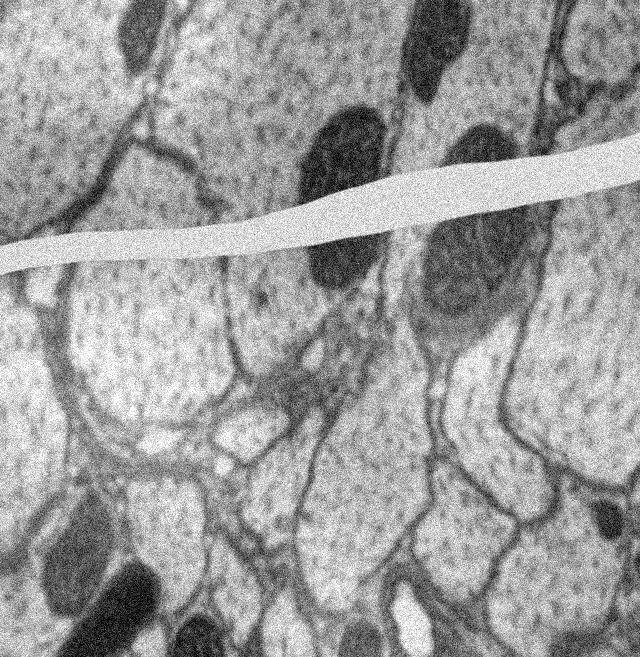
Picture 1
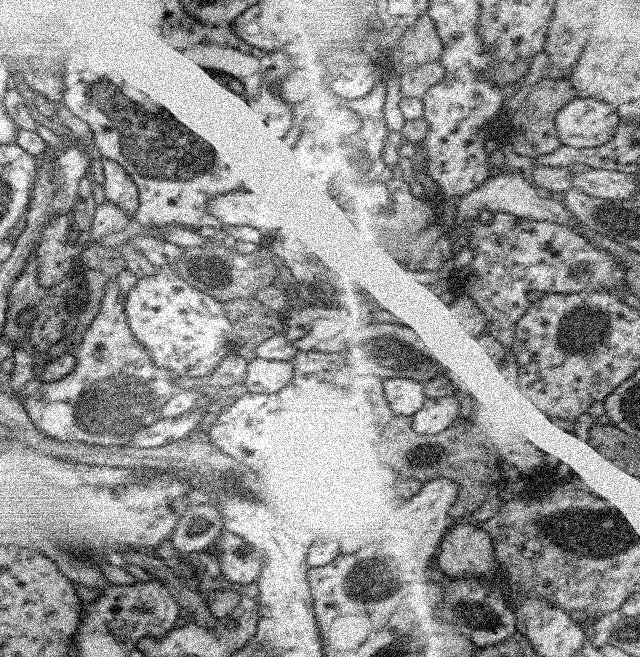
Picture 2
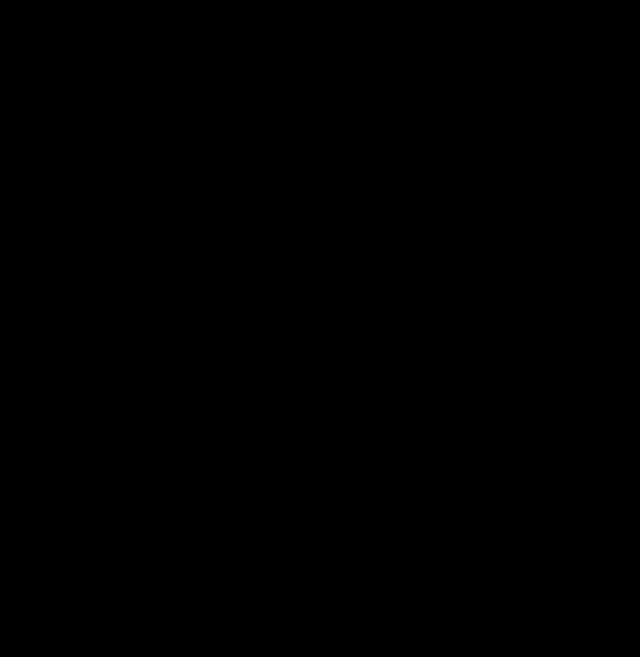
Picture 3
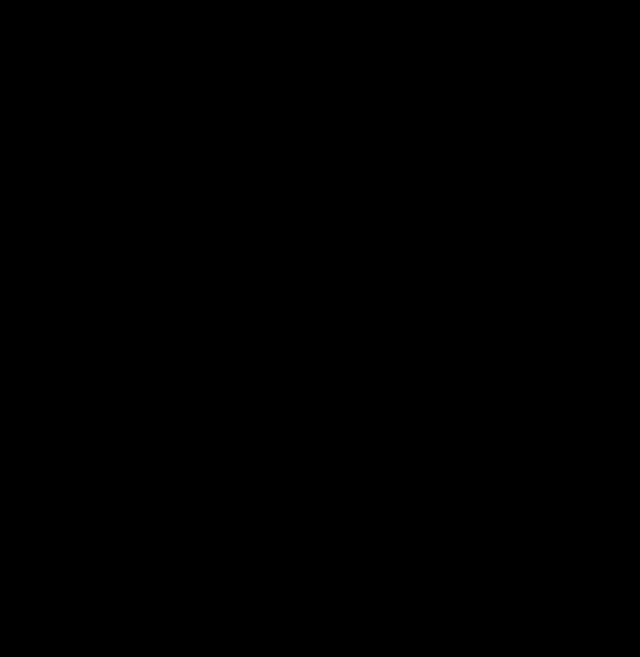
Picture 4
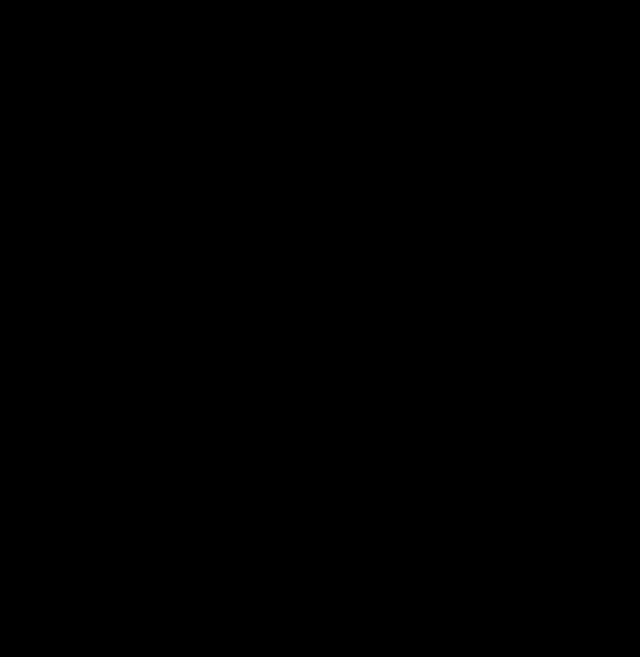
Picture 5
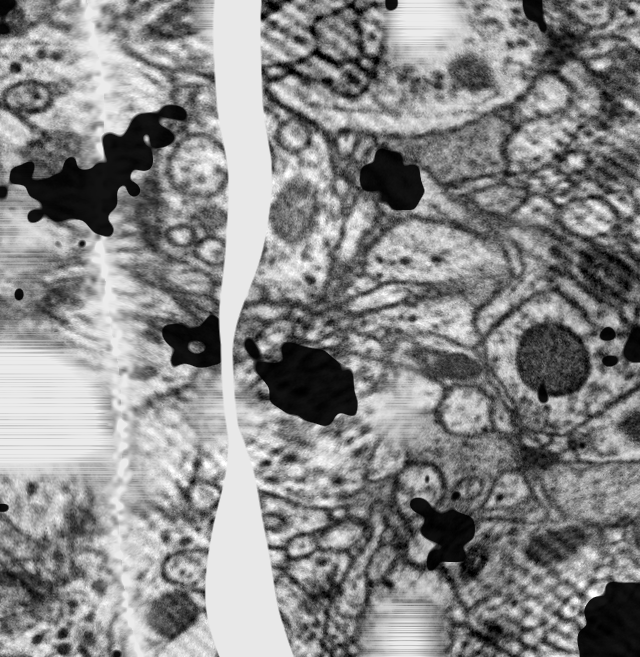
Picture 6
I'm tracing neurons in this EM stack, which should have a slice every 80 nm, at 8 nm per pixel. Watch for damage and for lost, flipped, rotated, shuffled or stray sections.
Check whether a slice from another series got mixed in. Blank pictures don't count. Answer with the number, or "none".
1

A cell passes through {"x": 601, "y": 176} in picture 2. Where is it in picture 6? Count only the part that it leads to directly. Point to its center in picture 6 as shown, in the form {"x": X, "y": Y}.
{"x": 589, "y": 217}

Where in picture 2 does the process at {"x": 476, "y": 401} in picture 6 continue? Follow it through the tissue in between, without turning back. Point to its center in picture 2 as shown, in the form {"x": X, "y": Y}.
{"x": 438, "y": 413}

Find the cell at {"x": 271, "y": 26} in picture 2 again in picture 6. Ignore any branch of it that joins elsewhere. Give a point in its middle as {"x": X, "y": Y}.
{"x": 268, "y": 17}

